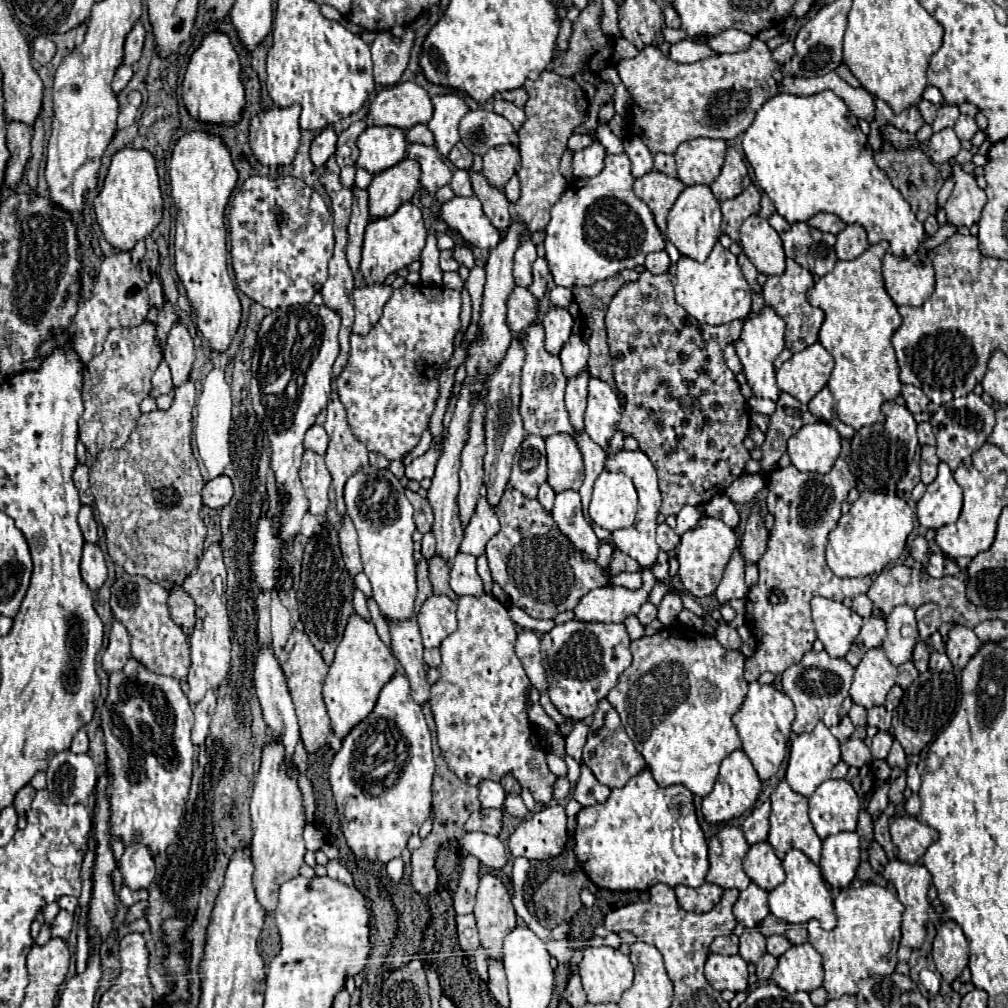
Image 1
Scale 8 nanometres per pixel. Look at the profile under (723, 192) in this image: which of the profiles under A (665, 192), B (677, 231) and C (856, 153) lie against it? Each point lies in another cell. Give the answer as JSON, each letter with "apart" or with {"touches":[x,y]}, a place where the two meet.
{"A":"apart","B":{"touches":[714,195]},"C":{"touches":[743,155]}}

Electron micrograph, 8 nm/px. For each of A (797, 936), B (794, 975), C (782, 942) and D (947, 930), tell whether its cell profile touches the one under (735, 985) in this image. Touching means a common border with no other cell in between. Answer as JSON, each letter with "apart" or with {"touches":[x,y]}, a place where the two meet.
{"A":"apart","B":"apart","C":"apart","D":"apart"}

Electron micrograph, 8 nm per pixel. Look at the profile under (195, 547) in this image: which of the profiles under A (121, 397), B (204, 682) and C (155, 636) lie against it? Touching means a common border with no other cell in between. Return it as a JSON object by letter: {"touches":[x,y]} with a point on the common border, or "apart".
{"A":{"touches":[123,444]},"B":{"touches":[194,569]},"C":{"touches":[147,579]}}

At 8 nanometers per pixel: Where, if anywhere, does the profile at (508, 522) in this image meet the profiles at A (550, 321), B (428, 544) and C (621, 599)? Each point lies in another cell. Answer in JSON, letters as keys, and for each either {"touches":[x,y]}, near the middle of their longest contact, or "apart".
{"A":"apart","B":"apart","C":{"touches":[589,591]}}

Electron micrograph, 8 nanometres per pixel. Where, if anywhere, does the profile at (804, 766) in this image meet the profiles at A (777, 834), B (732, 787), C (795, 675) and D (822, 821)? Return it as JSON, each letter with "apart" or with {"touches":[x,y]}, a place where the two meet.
{"A":{"touches":[795,791]},"B":"apart","C":{"touches":[813,728]},"D":{"touches":[819,785]}}

